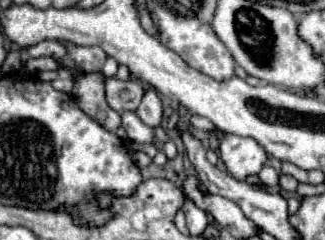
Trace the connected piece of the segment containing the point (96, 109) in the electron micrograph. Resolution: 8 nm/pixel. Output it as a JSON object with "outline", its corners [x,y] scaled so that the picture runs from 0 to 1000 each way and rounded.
{"outline":[[[305,300],[231,317],[225,400],[237,417],[237,442],[262,475],[280,475],[280,492],[292,492],[323,542],[354,550],[372,525],[372,483],[329,442],[323,342],[317,333],[323,325]]]}

